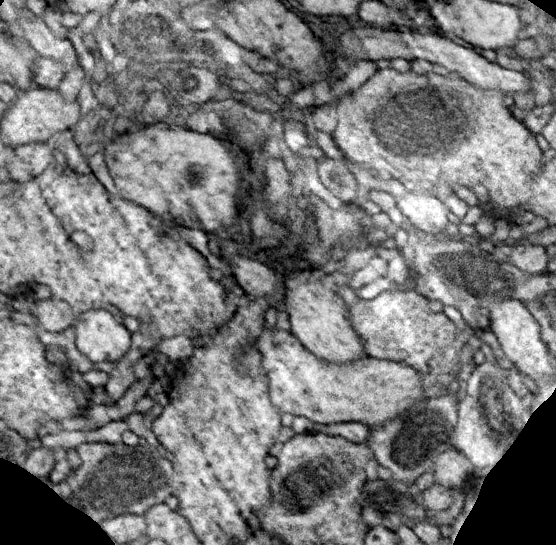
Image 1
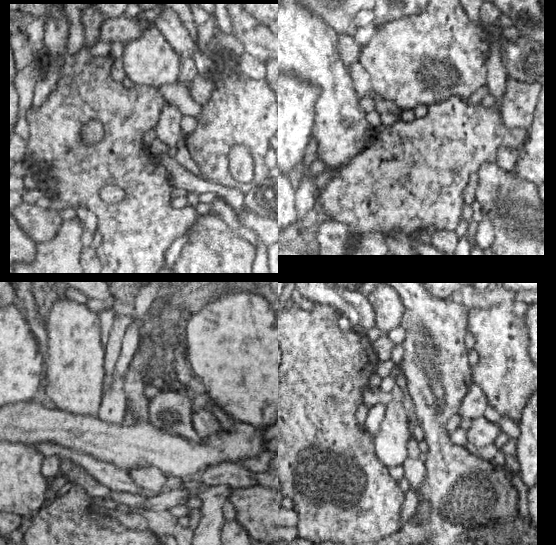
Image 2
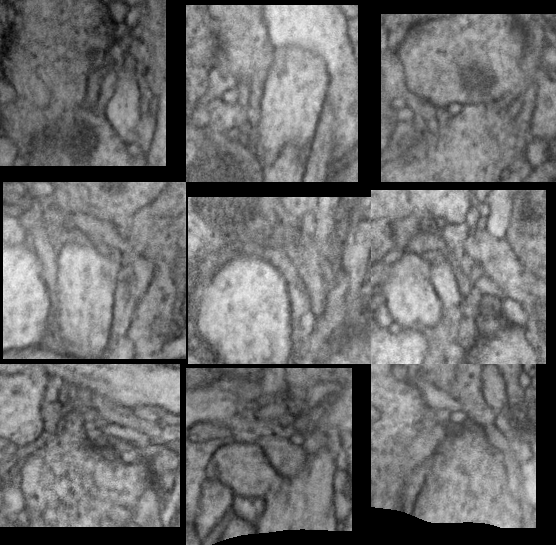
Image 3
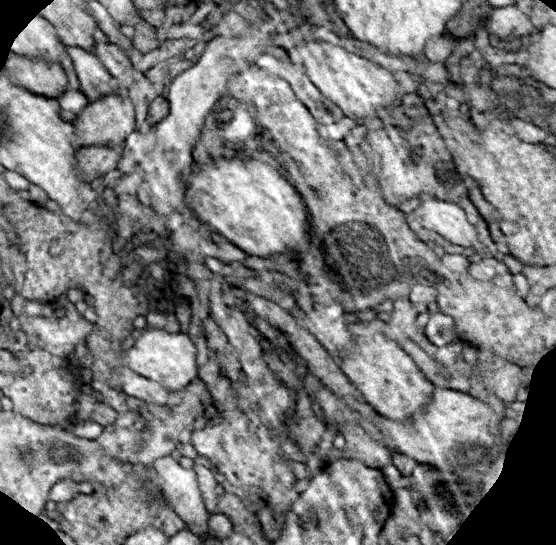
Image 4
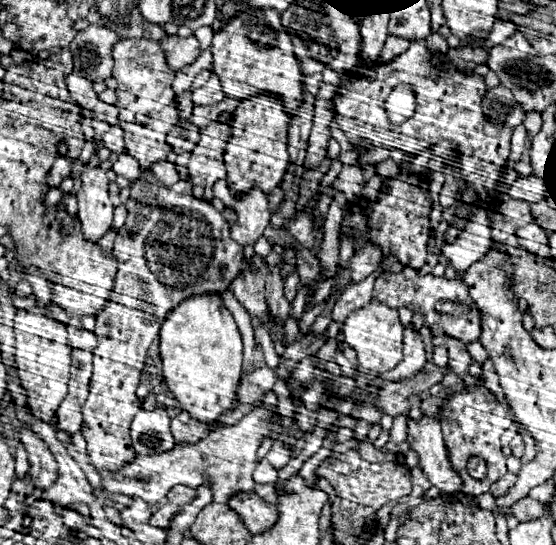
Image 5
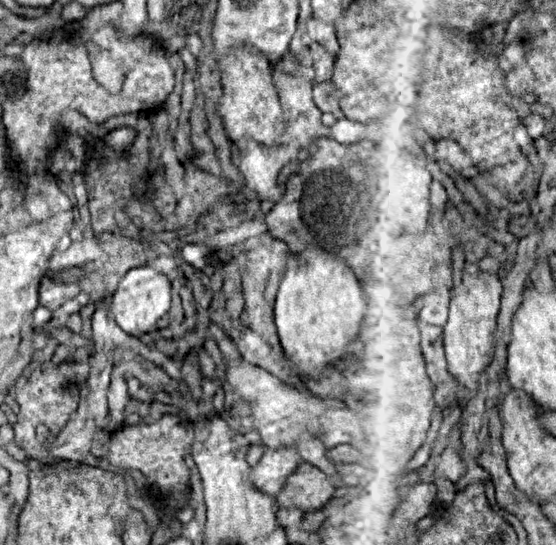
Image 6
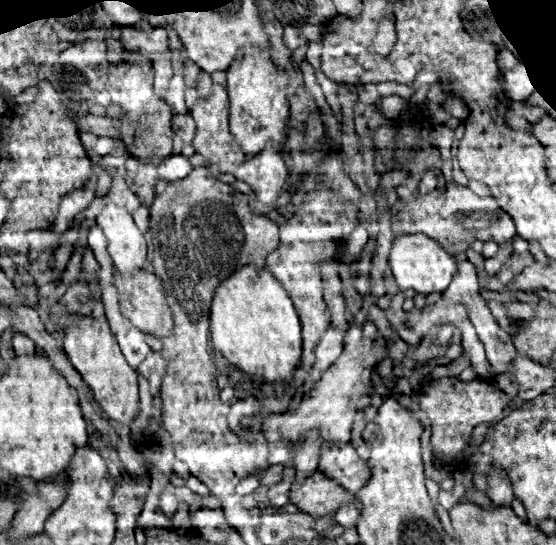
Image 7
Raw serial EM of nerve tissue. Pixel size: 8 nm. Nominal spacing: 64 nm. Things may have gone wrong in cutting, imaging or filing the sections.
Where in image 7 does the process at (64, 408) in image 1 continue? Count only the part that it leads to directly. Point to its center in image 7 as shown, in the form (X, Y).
(537, 338)

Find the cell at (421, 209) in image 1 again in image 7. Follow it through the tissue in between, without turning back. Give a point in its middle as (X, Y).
(127, 243)

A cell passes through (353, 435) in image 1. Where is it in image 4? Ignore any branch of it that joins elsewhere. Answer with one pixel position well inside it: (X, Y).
(406, 466)

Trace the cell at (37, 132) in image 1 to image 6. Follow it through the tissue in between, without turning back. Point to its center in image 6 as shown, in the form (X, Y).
(308, 489)

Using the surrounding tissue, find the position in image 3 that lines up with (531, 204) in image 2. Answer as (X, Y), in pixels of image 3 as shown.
(541, 199)

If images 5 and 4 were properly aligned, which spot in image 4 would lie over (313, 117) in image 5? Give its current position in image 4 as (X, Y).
(377, 445)

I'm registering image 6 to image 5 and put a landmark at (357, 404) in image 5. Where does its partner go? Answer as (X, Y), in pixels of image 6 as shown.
(162, 369)

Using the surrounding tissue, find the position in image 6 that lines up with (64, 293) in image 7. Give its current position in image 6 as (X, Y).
(485, 235)

